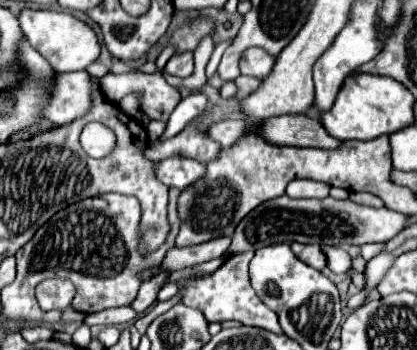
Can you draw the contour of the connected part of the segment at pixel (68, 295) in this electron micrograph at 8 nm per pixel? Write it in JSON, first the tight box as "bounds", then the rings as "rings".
{"bounds":[36,279,86,323],"rings":[[[46,279],[36,287],[38,305],[44,311],[60,309],[64,323],[70,323],[70,321],[82,323],[86,315],[82,315],[78,311],[76,313],[72,311],[72,307],[70,307],[72,297],[74,297],[74,287],[72,287],[72,283],[68,283],[64,279]]]}

